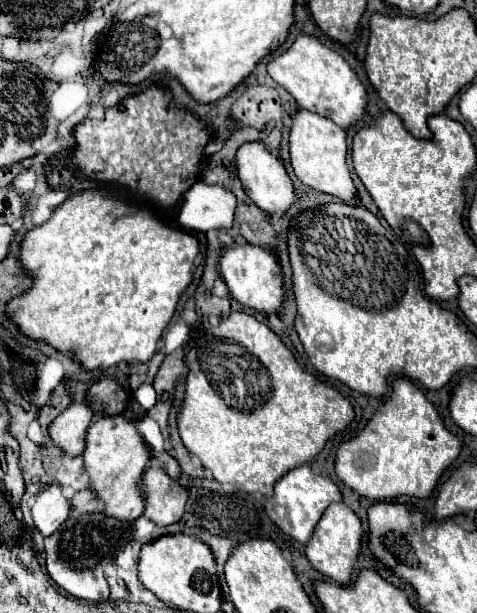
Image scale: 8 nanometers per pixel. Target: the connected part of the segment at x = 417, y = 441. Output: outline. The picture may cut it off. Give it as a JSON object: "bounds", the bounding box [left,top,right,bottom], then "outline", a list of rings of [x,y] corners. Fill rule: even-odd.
{"bounds":[335,379,461,501],"outline":[[[395,379],[391,399],[373,415],[365,431],[361,431],[353,441],[345,441],[339,445],[335,471],[347,487],[371,501],[393,501],[397,497],[425,499],[431,495],[439,477],[459,457],[459,453],[461,441],[443,425],[435,405],[409,379]]]}

